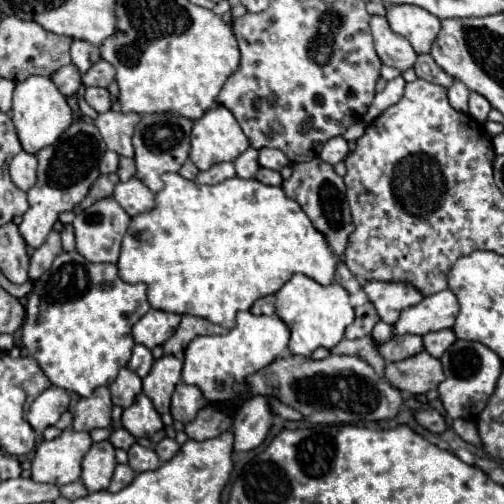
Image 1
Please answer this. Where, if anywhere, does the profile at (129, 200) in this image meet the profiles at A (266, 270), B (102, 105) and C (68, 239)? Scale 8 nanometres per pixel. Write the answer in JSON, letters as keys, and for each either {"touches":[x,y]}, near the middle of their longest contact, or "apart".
{"A":{"touches":[148,210]},"B":"apart","C":"apart"}

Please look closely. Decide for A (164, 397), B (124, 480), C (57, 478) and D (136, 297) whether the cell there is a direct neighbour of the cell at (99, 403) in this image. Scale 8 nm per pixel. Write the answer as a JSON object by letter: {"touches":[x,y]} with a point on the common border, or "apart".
{"A":"apart","B":"apart","C":{"touches":[80,430]},"D":{"touches":[93,391]}}

